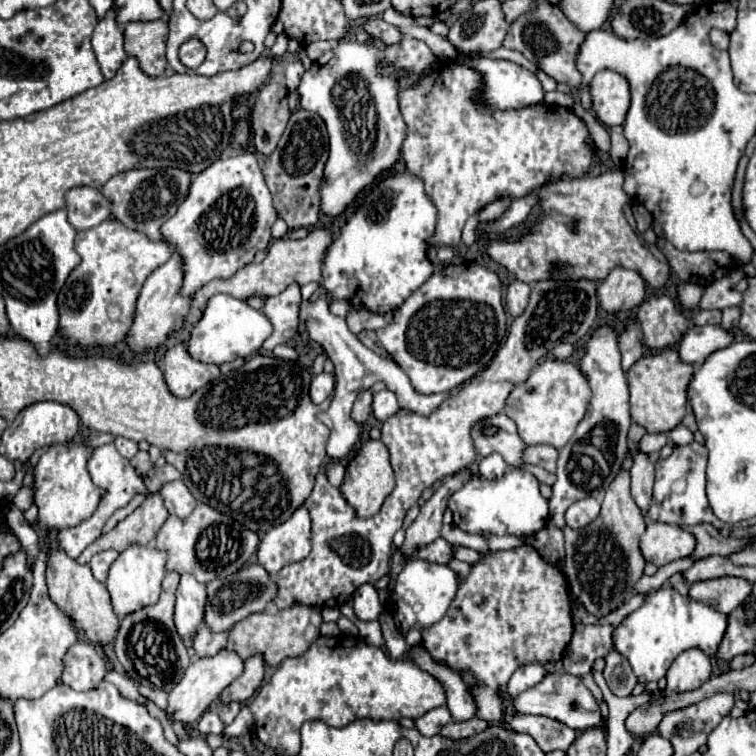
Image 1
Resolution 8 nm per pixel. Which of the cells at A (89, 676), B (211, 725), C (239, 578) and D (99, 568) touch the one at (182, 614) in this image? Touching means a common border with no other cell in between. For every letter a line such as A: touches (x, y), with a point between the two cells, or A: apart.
A: apart
B: apart
C: touches (204, 605)
D: apart

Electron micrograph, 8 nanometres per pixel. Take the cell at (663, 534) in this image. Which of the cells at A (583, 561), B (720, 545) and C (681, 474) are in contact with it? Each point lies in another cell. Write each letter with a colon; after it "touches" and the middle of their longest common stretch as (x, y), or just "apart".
A: touches (639, 542)
B: touches (694, 538)
C: touches (666, 522)

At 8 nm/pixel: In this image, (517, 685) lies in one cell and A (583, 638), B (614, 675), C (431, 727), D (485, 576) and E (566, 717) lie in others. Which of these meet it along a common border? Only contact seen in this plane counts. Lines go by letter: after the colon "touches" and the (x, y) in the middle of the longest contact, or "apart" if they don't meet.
A: apart
B: apart
C: apart
D: touches (514, 672)
E: touches (529, 688)

